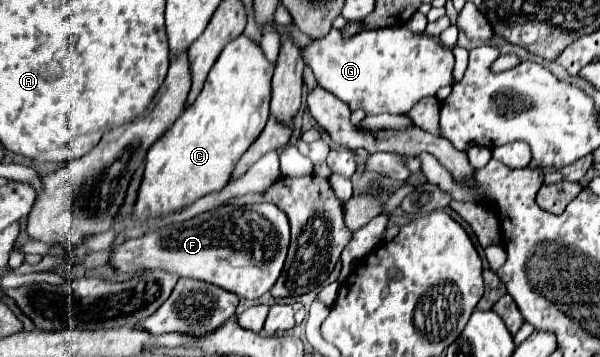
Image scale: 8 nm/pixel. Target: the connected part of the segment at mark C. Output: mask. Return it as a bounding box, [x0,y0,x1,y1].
[130,34,274,226]

